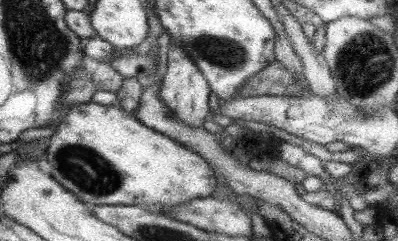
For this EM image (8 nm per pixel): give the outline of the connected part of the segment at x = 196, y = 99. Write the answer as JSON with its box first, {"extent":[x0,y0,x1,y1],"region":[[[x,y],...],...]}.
{"extent":[160,45,213,127],"region":[[[180,45],[170,47],[167,54],[168,66],[160,86],[160,99],[172,111],[172,117],[176,117],[178,121],[190,127],[202,127],[206,116],[211,112],[208,107],[208,97],[213,90],[207,83],[206,77],[200,73],[191,57],[184,51],[184,47]]]}

